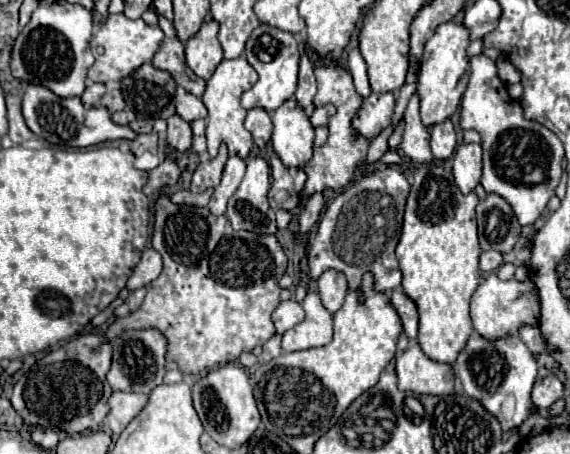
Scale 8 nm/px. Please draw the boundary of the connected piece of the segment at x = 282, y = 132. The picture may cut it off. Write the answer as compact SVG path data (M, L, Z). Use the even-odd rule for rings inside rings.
M296 98L286 100L272 114L272 146L286 168L298 168L312 158L314 128Z

